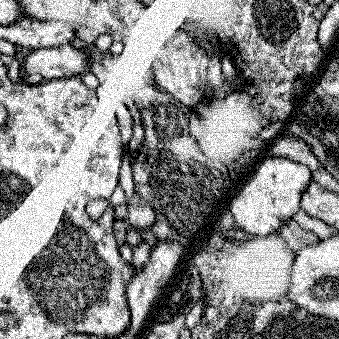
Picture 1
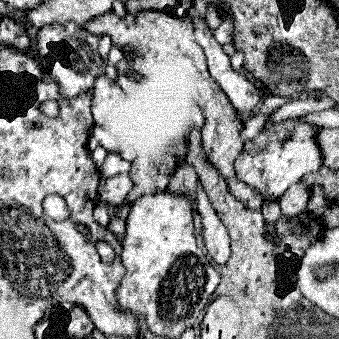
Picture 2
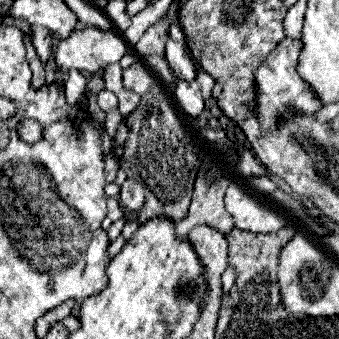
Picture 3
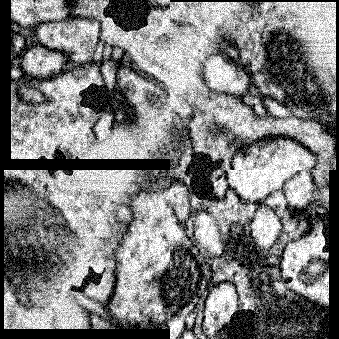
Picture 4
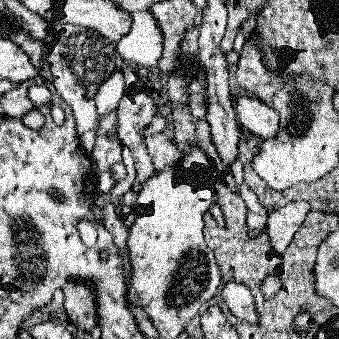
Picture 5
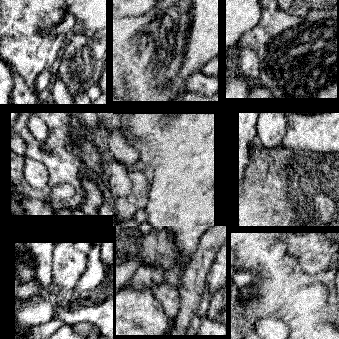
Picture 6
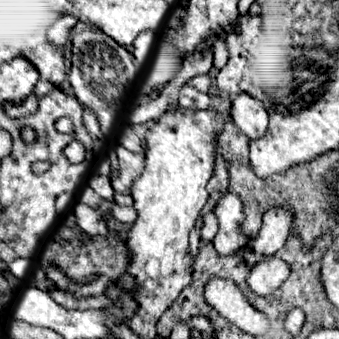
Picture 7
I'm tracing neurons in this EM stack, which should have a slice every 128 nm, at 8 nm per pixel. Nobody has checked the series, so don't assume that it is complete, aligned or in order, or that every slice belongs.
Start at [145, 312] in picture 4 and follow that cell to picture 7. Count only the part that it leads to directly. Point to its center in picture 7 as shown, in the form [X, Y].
[167, 206]

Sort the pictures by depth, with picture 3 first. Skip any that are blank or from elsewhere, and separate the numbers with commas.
3, 1, 4, 2, 5, 7, 6

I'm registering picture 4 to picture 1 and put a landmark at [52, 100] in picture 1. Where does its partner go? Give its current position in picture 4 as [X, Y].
[59, 101]

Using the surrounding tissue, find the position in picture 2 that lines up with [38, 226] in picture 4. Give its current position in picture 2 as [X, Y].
[34, 233]

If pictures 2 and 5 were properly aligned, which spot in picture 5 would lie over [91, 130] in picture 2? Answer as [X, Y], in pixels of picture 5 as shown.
[86, 124]

